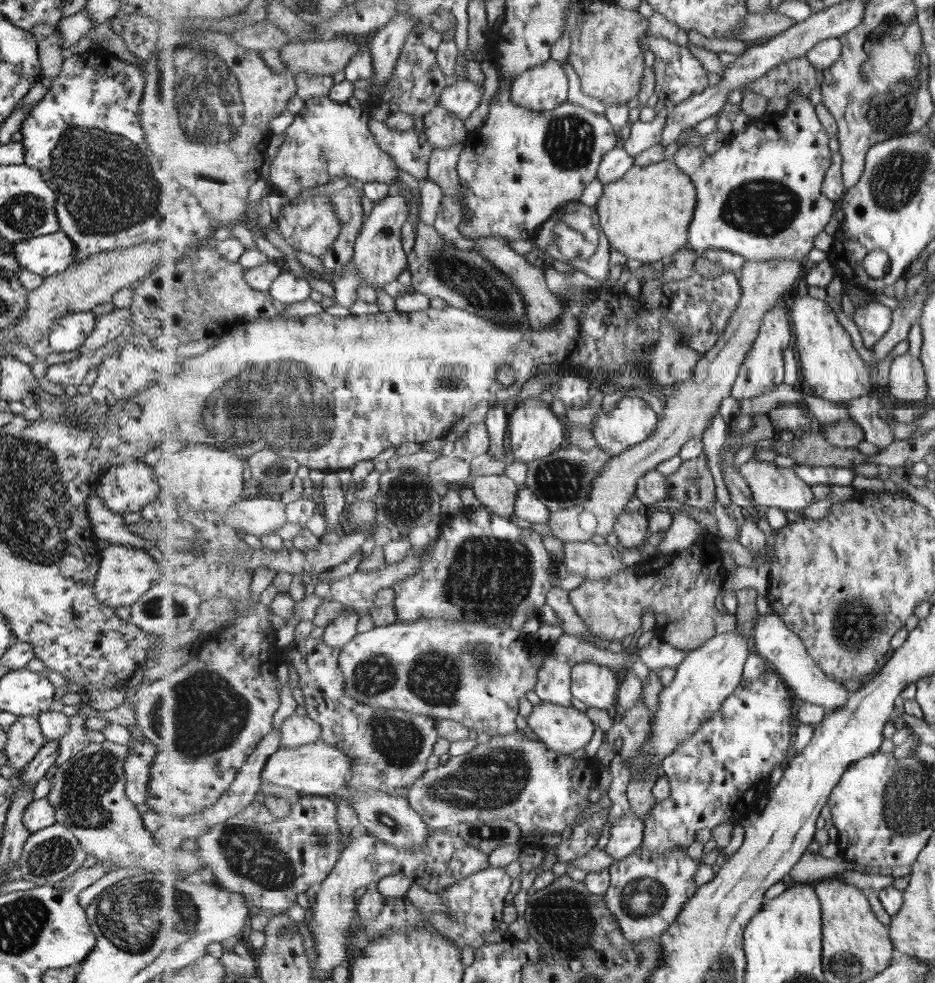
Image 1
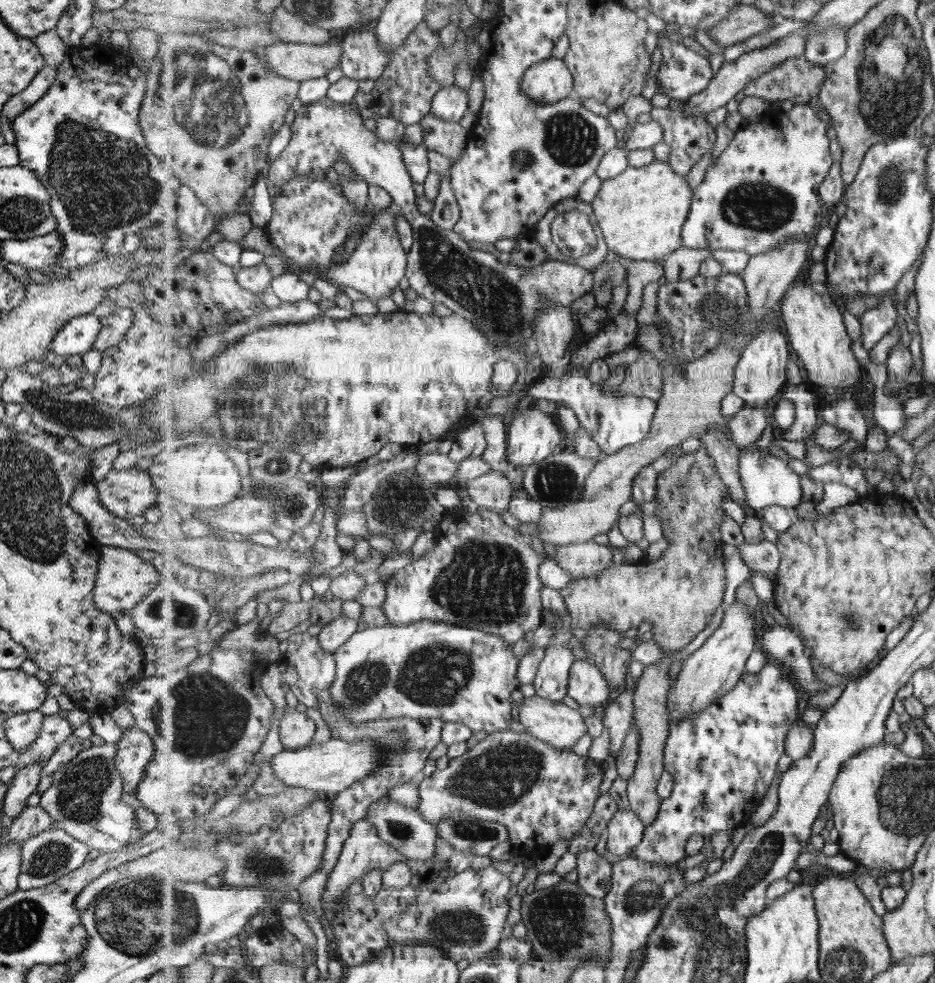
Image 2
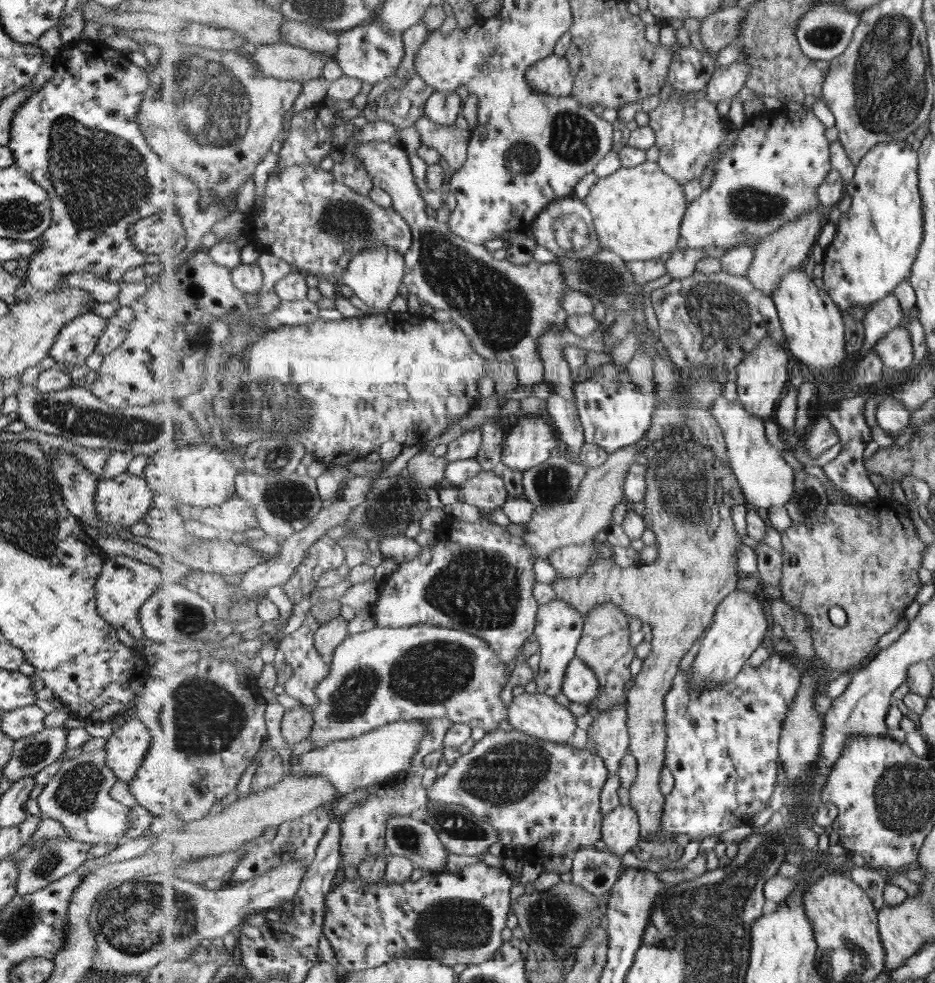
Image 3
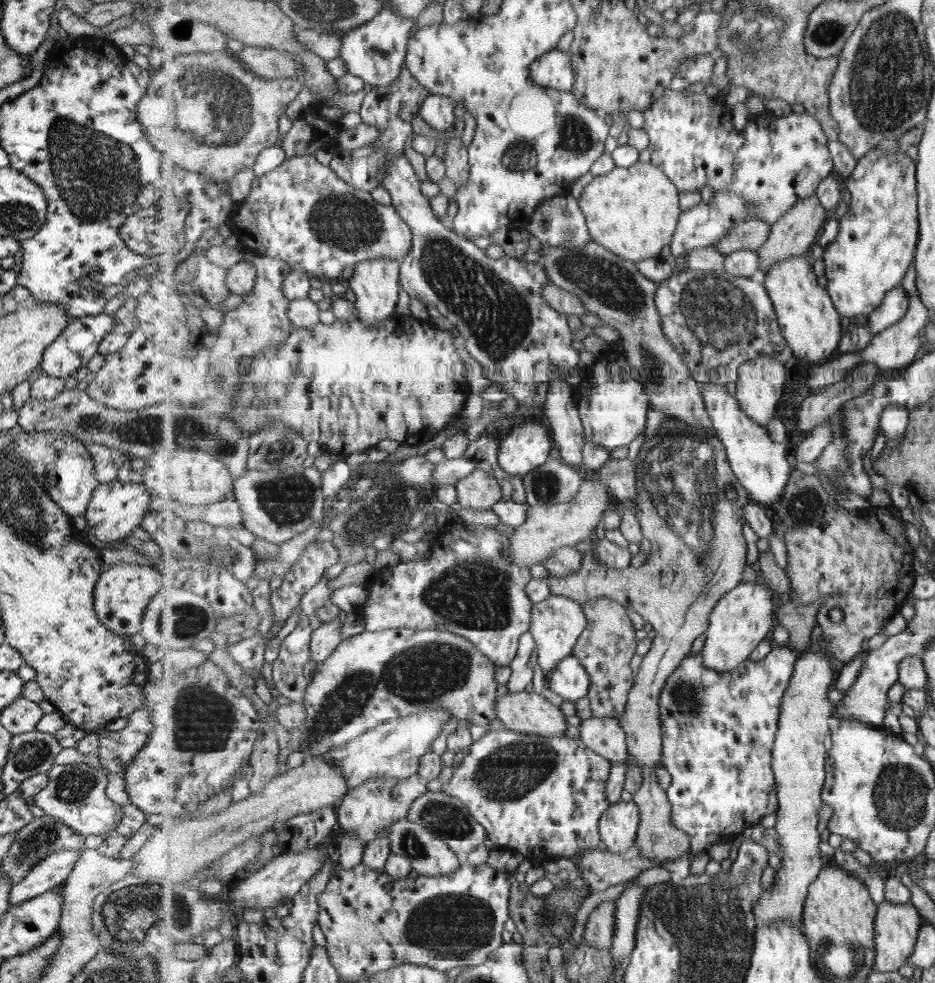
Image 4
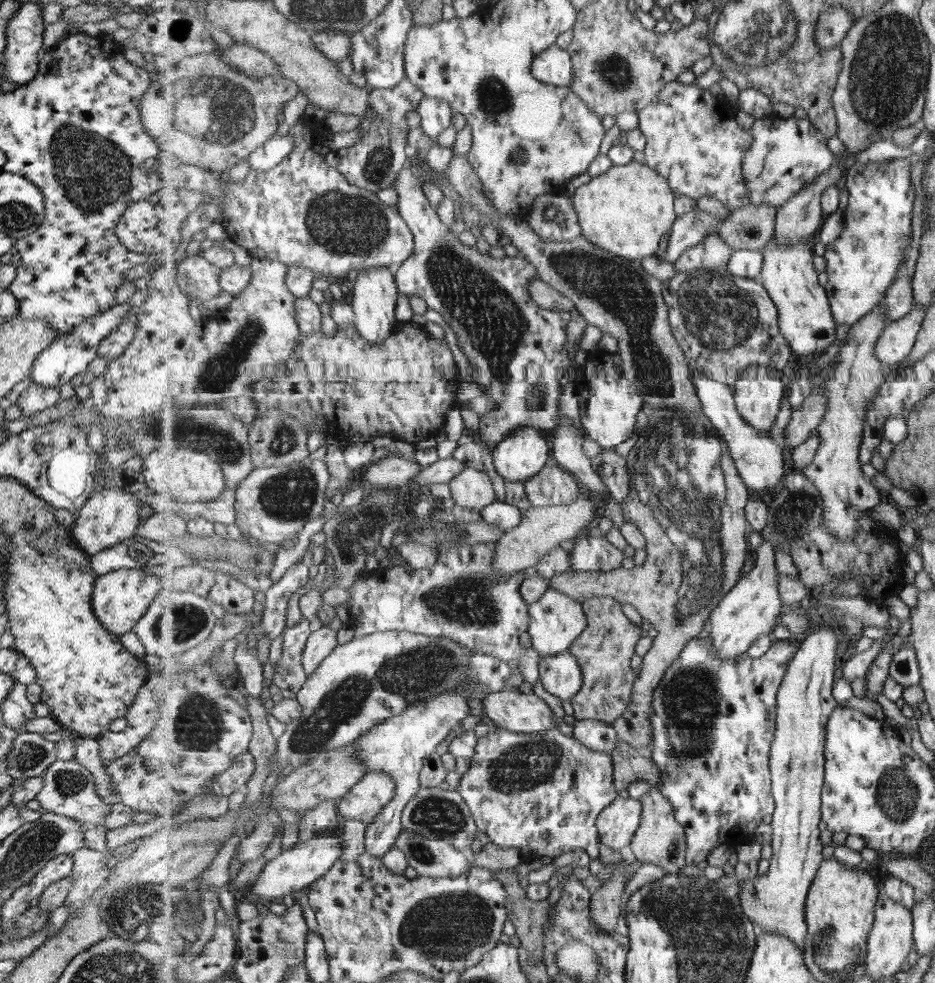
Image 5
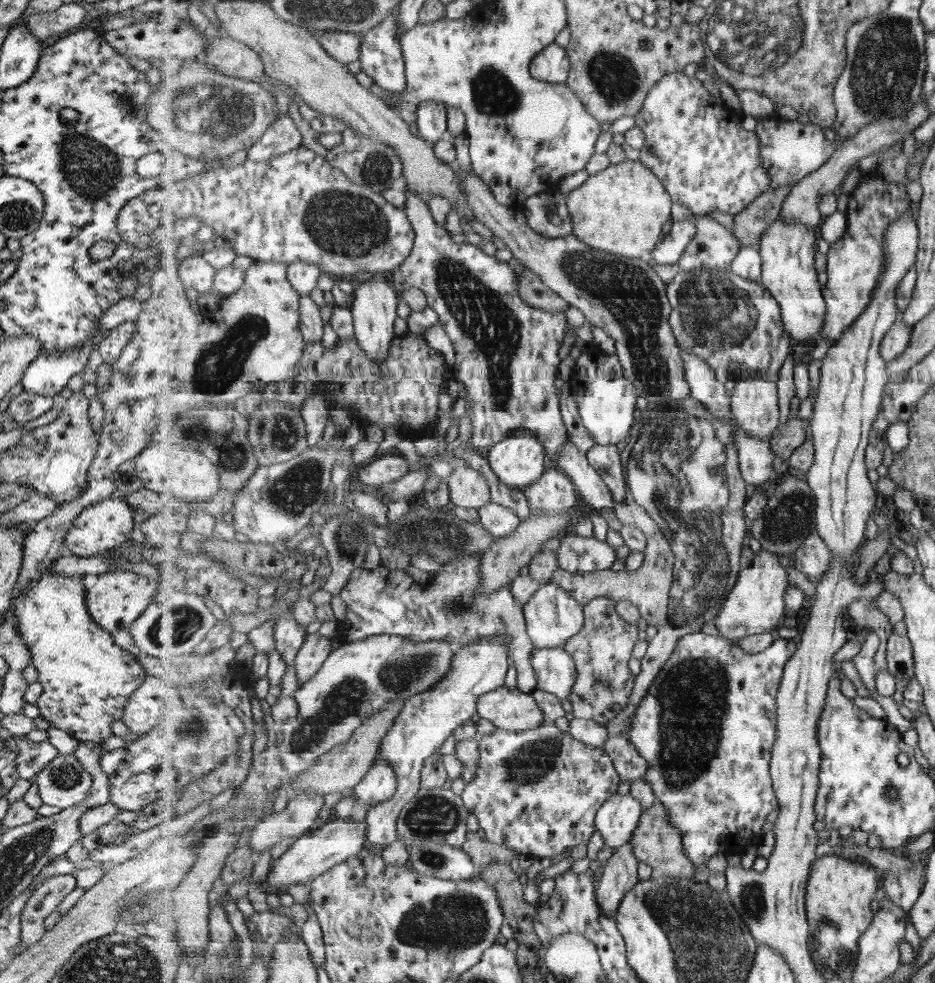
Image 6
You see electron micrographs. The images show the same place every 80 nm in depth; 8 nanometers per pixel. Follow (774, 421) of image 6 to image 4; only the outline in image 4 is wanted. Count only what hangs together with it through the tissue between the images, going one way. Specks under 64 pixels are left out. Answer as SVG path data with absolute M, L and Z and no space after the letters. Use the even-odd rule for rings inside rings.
M760 357L742 364L738 370L738 381L735 382L735 398L739 402L739 408L742 408L745 414L749 415L749 418L761 426L767 426L777 415L783 392L785 392L788 366L777 359L771 359L771 357Z

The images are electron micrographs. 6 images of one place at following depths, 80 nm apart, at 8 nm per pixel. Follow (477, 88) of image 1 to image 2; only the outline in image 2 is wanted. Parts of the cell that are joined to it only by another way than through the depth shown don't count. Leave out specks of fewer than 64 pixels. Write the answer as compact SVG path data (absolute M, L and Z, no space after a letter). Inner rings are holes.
M452 84L443 87L434 97L431 113L437 118L459 123L469 110L469 93Z

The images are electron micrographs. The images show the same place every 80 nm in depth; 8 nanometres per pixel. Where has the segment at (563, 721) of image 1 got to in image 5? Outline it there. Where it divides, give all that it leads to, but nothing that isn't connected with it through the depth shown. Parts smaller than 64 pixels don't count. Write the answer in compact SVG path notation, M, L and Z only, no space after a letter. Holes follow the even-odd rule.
M512 688L485 698L485 711L500 729L517 733L539 733L558 728L559 721L551 707L534 693L523 694Z

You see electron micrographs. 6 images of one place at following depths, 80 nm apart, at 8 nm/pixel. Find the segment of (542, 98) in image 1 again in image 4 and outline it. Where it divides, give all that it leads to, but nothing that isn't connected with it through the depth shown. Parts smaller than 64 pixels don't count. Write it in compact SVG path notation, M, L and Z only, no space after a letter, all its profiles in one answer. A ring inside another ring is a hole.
M558 48L538 58L531 65L530 75L537 84L560 91L571 91L576 79L570 55Z

